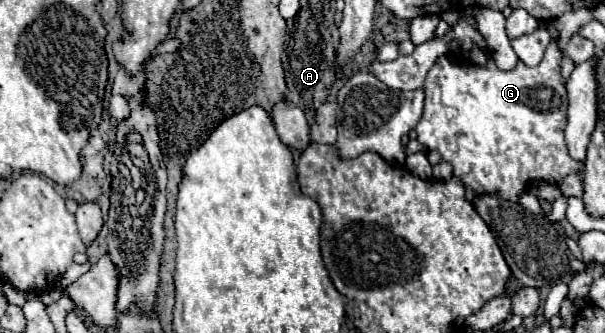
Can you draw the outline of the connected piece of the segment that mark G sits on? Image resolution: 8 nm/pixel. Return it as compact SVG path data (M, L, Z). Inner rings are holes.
M551 39L543 61L537 67L527 67L523 61L517 61L511 71L501 71L491 55L485 65L465 61L455 53L441 55L424 82L423 115L415 127L417 141L427 147L427 151L439 151L443 161L453 167L453 175L477 195L519 201L519 195L527 191L527 185L531 183L545 181L559 185L569 173L581 175L585 163L575 161L569 155L563 133L567 125L567 91L561 79L561 57L563 51L557 47L557 39Z

